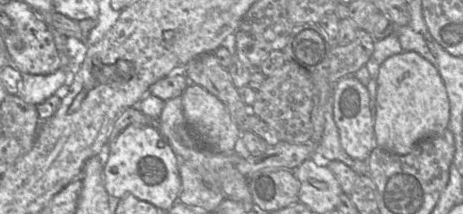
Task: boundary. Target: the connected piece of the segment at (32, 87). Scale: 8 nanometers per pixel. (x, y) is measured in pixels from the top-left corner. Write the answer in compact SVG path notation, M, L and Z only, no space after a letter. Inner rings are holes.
M62 67L50 74L22 74L16 95L27 103L38 105L54 95L62 85L70 86L73 77L67 68Z

